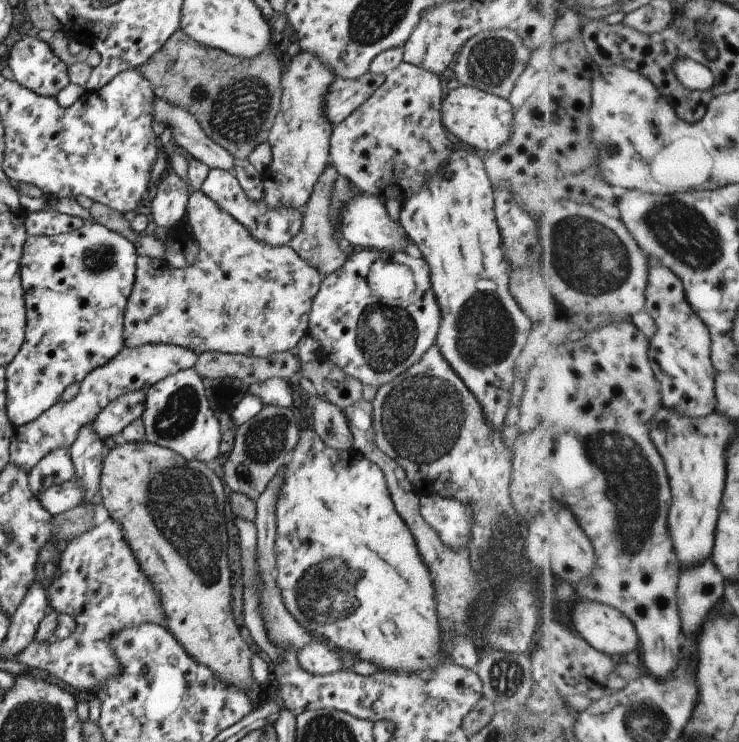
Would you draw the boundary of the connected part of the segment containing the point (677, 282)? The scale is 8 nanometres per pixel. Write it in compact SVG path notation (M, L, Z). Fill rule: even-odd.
M649 256L650 285L647 290L647 310L654 315L660 330L651 340L651 355L662 382L665 406L684 416L705 417L719 410L717 378L719 370L712 360L713 340L710 328L687 297L684 281L660 258Z

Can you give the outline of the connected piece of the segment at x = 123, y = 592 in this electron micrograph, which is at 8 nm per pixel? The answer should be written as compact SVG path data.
M109 517L100 526L92 527L88 532L67 542L58 556L57 565L56 576L45 584L46 596L48 596L50 609L74 618L76 630L72 636L55 639L50 643L40 643L35 638L20 654L16 654L16 660L25 664L29 670L64 681L77 695L89 698L90 694L95 692L104 680L110 680L110 678L116 678L122 674L122 664L110 646L112 636L116 632L120 632L122 628L136 626L136 624L154 623L166 628L164 610L160 604L160 596L156 594L152 582L146 578L146 574L140 568L141 564L138 564L128 542L124 540L124 528L120 526L118 520L112 520Z

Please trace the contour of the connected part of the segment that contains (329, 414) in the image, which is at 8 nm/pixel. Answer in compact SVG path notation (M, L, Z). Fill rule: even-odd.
M310 395L307 402L312 410L311 429L326 446L348 452L353 450L353 436L344 411L335 404L326 402L318 395Z

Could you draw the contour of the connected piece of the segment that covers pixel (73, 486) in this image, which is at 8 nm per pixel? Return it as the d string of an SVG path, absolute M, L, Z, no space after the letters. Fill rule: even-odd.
M70 481L48 486L37 497L40 501L40 506L51 515L58 515L67 510L72 510L72 508L80 505L82 498L84 498L84 492L82 492L80 484Z

